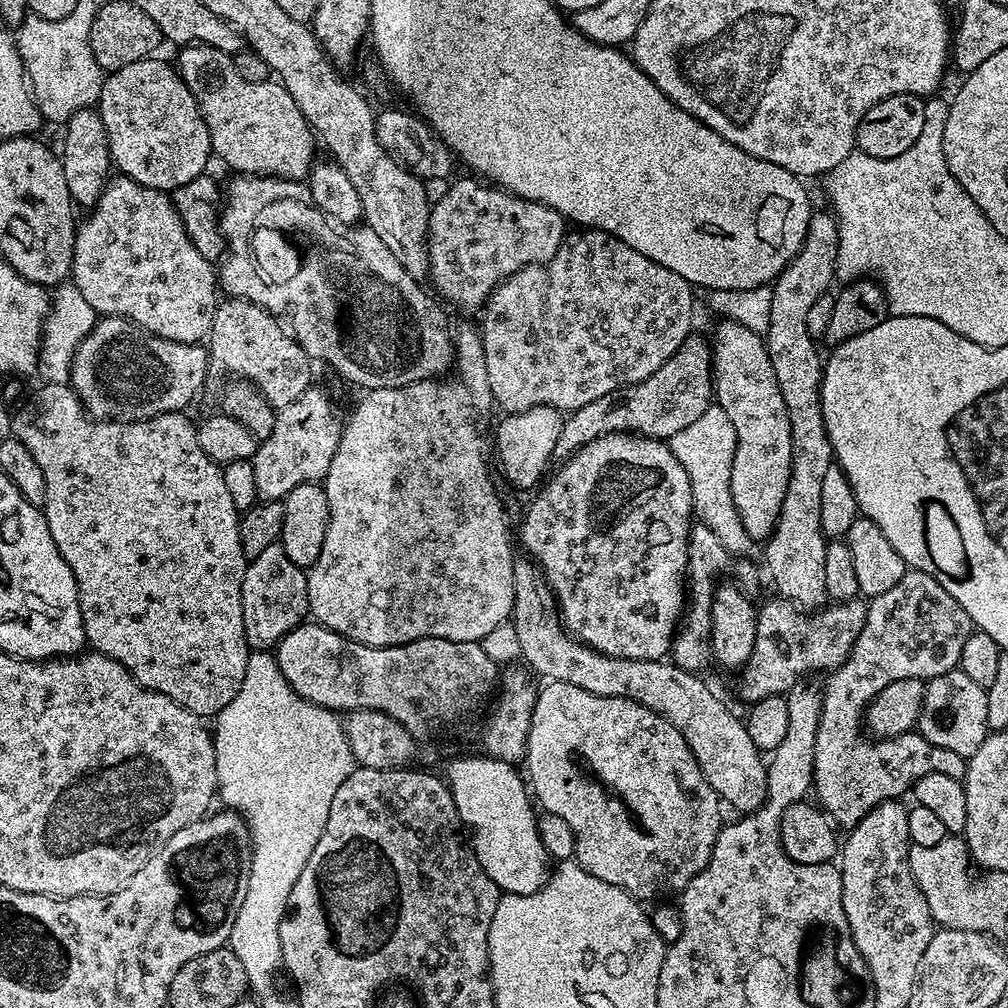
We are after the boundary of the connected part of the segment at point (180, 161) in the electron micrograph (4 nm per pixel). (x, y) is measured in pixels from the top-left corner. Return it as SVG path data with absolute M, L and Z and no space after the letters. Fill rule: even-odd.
M156 59L130 62L130 66L122 66L122 70L107 73L98 101L98 111L106 126L113 165L142 186L171 193L178 186L186 186L186 182L194 182L194 178L205 175L207 168L204 167L208 159L213 159L214 153L210 130L206 130L206 122L194 94L190 94L186 82L182 82L179 71L169 61L168 65L166 61Z

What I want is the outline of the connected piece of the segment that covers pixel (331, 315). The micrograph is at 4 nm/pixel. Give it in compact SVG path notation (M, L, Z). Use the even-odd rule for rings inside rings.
M236 174L231 177L233 180L229 182L228 188L226 184L226 195L222 200L222 211L218 216L218 223L220 225L220 232L224 236L224 242L226 245L226 255L219 261L218 264L218 284L221 289L224 288L229 297L237 300L249 300L254 302L258 306L262 306L266 311L271 312L273 316L283 319L286 321L287 327L290 329L290 334L294 337L297 342L302 346L302 350L306 350L306 354L316 362L321 360L324 364L329 364L330 367L334 368L340 375L345 376L352 384L357 384L360 390L367 390L370 388L401 388L403 384L413 384L417 378L440 378L445 375L453 367L454 364L454 332L453 329L448 329L448 320L444 317L444 312L431 300L430 297L424 293L424 284L421 281L416 280L410 274L406 274L406 270L402 270L402 262L398 262L398 258L394 258L394 254L390 254L390 249L385 246L382 242L382 238L378 238L378 234L374 234L374 230L370 230L367 226L356 226L351 229L352 232L349 236L339 236L335 232L335 227L329 226L326 223L326 217L315 204L312 203L312 195L308 189L307 183L299 180L283 180L280 176L246 176L243 174Z

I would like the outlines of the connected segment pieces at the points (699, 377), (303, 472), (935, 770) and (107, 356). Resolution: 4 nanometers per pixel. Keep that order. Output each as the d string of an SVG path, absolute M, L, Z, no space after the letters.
M689 334L676 353L641 384L610 390L610 394L602 394L602 398L594 398L594 402L586 402L586 406L565 415L554 457L567 458L586 446L586 442L594 442L594 438L611 432L635 432L637 436L668 442L678 430L702 418L714 400L712 346L705 337L703 340L696 335Z
M309 386L290 406L279 409L270 438L259 441L251 461L256 495L261 501L283 501L294 486L323 481L330 470L334 450L338 450L342 416L336 413L331 398L316 387Z
M915 570L905 571L904 577L895 586L890 586L886 594L871 597L867 605L866 626L862 626L858 642L854 642L846 662L831 669L827 673L828 681L822 684L820 721L818 734L814 738L814 796L816 792L819 807L833 825L841 829L844 827L844 830L850 830L862 822L862 818L866 818L866 814L882 802L900 800L907 792L909 795L926 774L950 774L950 778L963 781L968 769L965 757L954 754L954 750L934 746L916 730L897 736L873 738L866 731L866 713L874 697L898 678L918 678L927 682L953 671L962 658L966 638L970 638L974 630L972 619L934 577Z
M100 316L90 332L81 339L81 344L78 346L76 353L73 356L70 387L75 390L76 397L80 399L85 412L95 419L149 420L158 414L166 414L167 412L184 412L185 409L187 409L187 404L192 400L192 395L203 386L204 375L209 375L209 372L210 361L208 359L208 353L200 344L183 344L182 342L174 342L170 338L156 336L153 332L148 332L144 328L140 328L124 316Z

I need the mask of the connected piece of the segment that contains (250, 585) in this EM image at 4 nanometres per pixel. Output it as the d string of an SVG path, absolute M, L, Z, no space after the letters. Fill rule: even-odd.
M279 542L266 546L258 558L248 561L248 569L242 578L242 622L244 637L252 650L272 650L280 643L280 639L299 624L305 623L308 610L308 578L305 569L294 566L290 558L286 558L286 550L282 550Z

